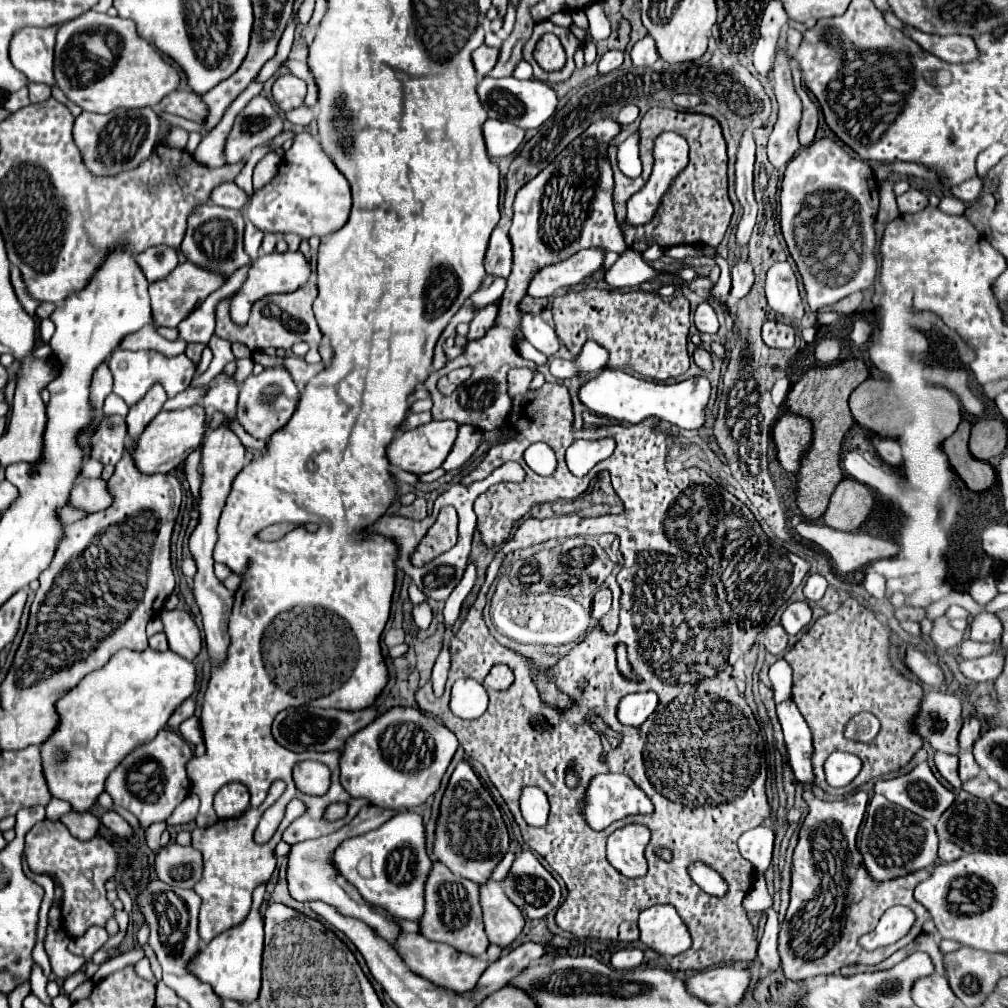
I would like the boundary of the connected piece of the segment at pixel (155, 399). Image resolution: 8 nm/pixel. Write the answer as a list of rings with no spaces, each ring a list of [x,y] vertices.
[[[154,386],[154,390],[150,390],[150,394],[146,394],[146,398],[142,398],[142,402],[138,402],[138,406],[130,408],[130,412],[126,416],[130,440],[136,440],[144,432],[144,428],[162,410],[164,402],[166,402],[166,392],[160,386]]]

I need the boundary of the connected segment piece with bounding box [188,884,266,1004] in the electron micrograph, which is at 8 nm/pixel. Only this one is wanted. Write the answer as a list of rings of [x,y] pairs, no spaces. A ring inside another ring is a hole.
[[[260,884],[254,890],[254,904],[248,918],[242,924],[226,930],[222,936],[216,936],[210,944],[200,948],[198,954],[188,962],[188,972],[194,974],[200,982],[210,984],[220,1000],[236,1000],[240,1004],[250,1004],[258,1000],[264,948],[264,926],[258,908],[264,900],[264,892],[266,884]]]

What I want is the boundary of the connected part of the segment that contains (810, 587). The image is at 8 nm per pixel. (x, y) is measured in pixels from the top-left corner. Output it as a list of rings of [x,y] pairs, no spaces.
[[[810,574],[808,580],[806,580],[806,584],[804,584],[804,596],[806,596],[810,602],[818,602],[818,600],[822,600],[826,588],[828,588],[828,582],[826,582],[824,576],[820,576],[820,574]]]

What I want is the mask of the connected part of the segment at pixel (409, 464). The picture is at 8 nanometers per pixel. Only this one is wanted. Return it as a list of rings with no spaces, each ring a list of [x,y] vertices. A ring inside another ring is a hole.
[[[432,420],[430,424],[424,424],[424,426],[418,426],[414,430],[406,430],[402,434],[398,434],[390,448],[388,448],[388,458],[390,458],[390,464],[392,466],[398,466],[402,470],[408,470],[408,472],[414,472],[414,474],[426,474],[426,472],[432,472],[436,468],[442,466],[442,462],[446,460],[448,452],[452,450],[454,446],[454,440],[458,436],[458,422],[454,420]]]

